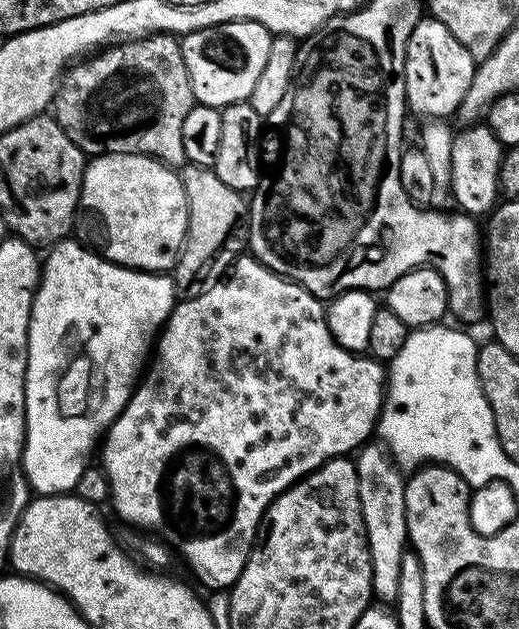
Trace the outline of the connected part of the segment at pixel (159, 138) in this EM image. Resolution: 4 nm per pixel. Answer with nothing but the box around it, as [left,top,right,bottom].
[51,33,194,169]

